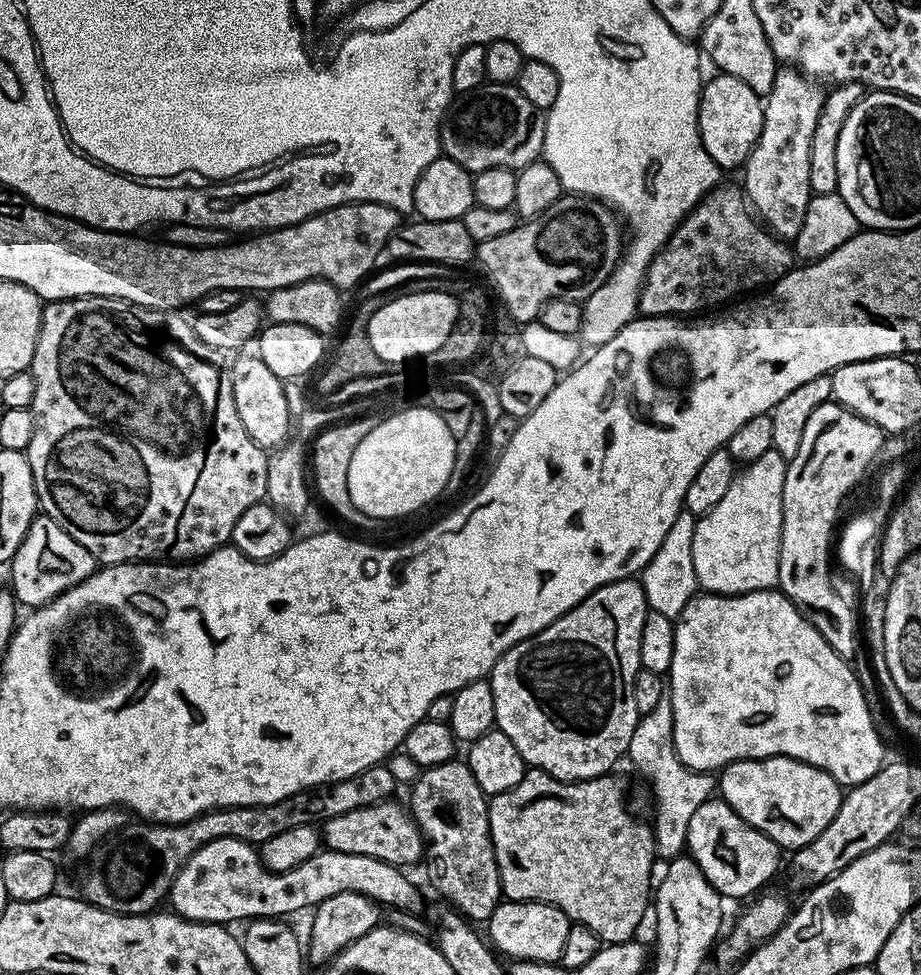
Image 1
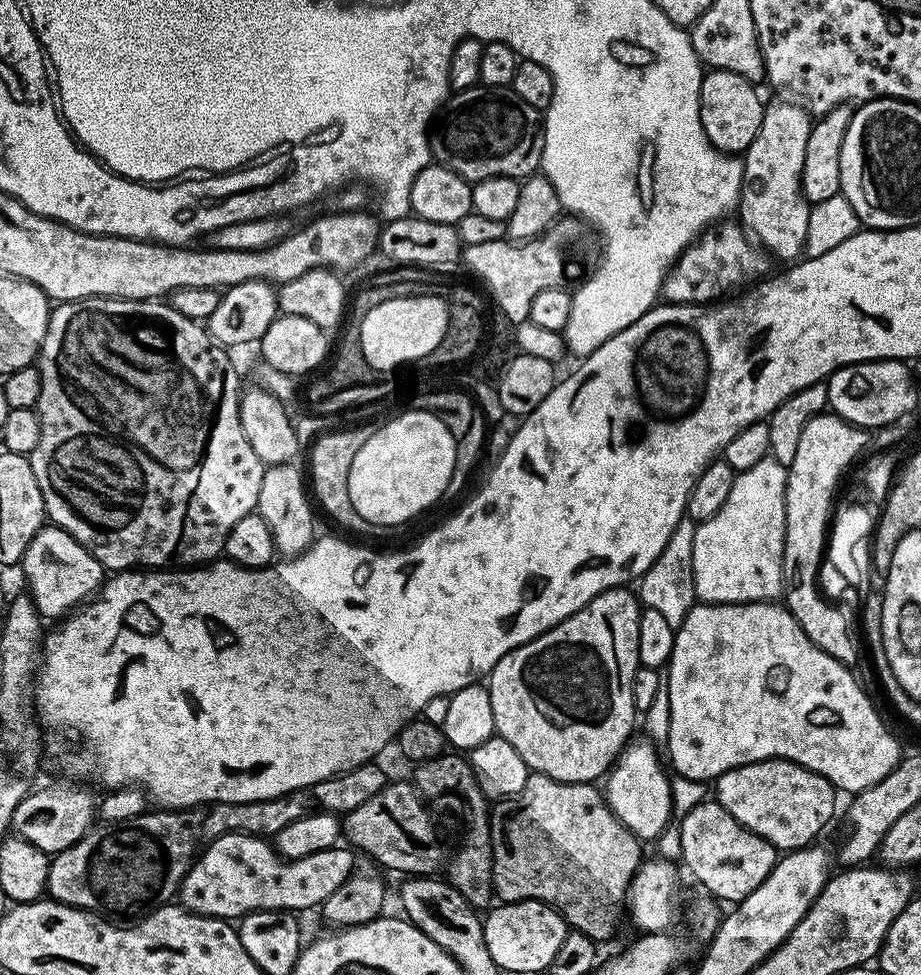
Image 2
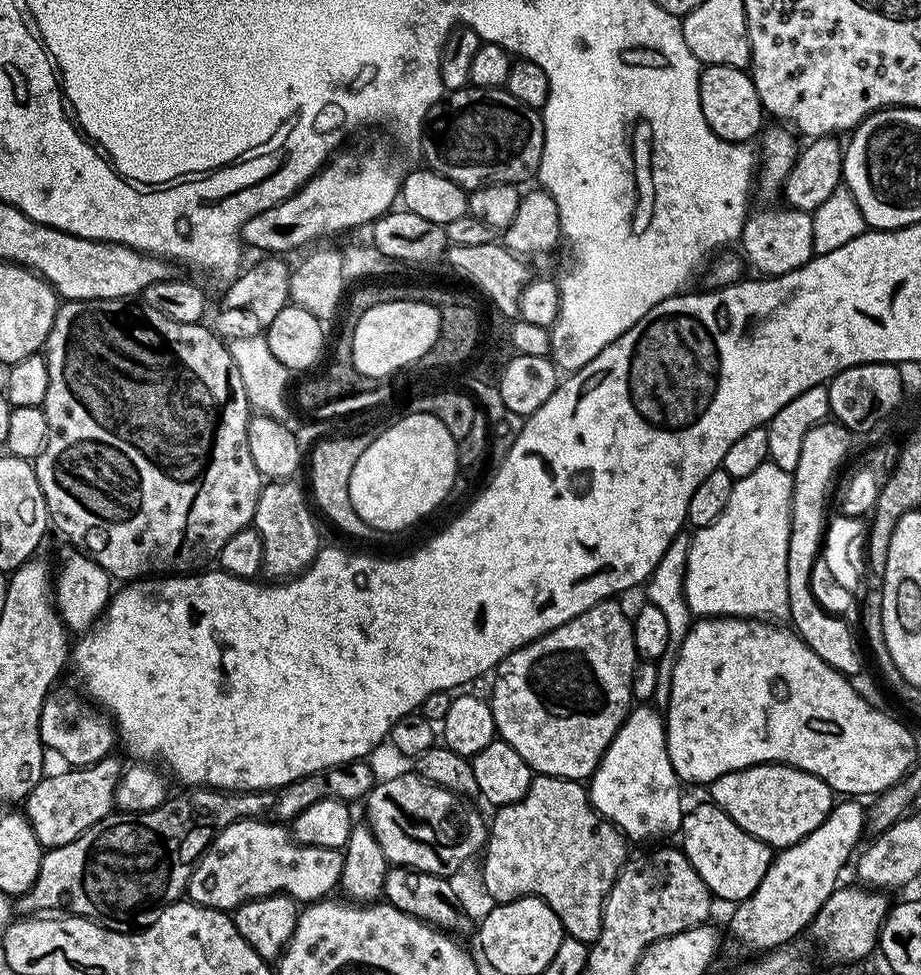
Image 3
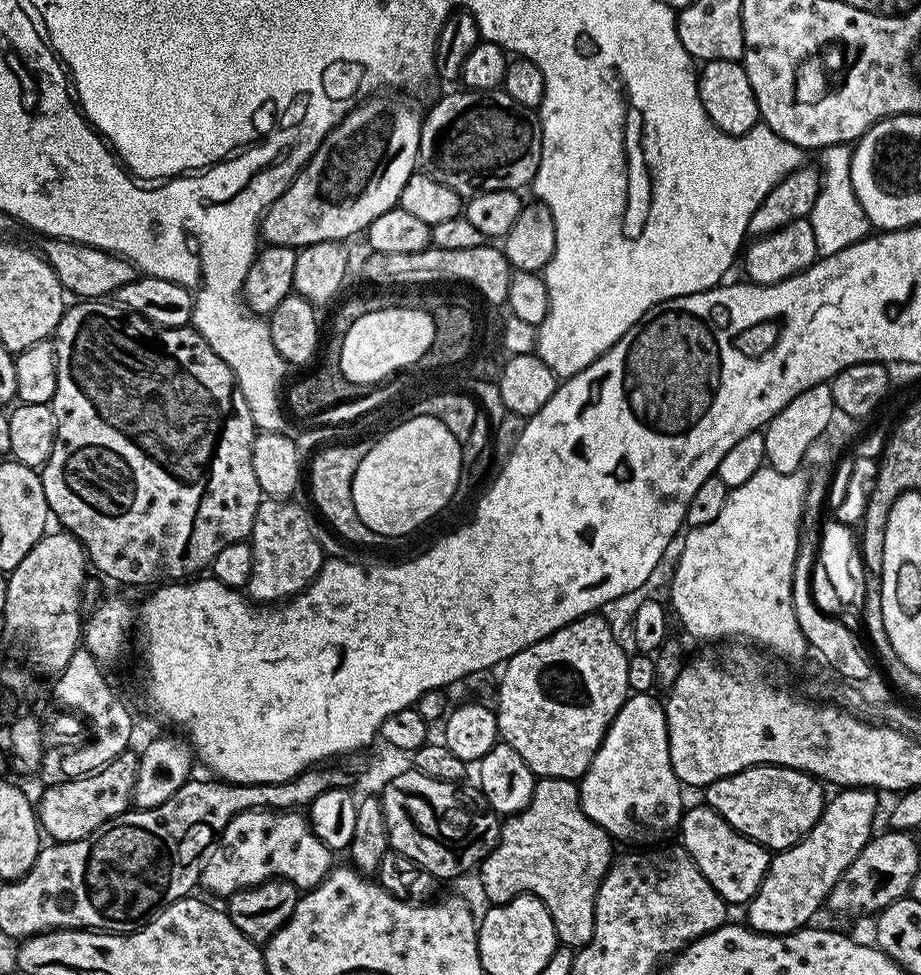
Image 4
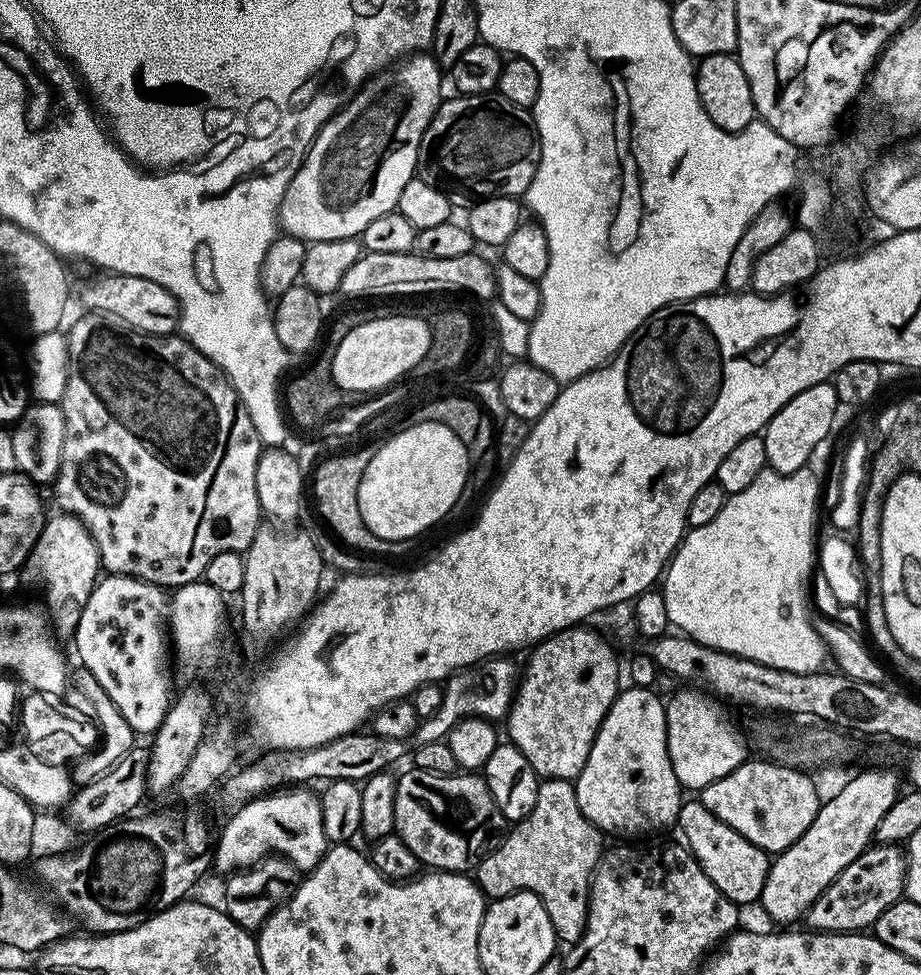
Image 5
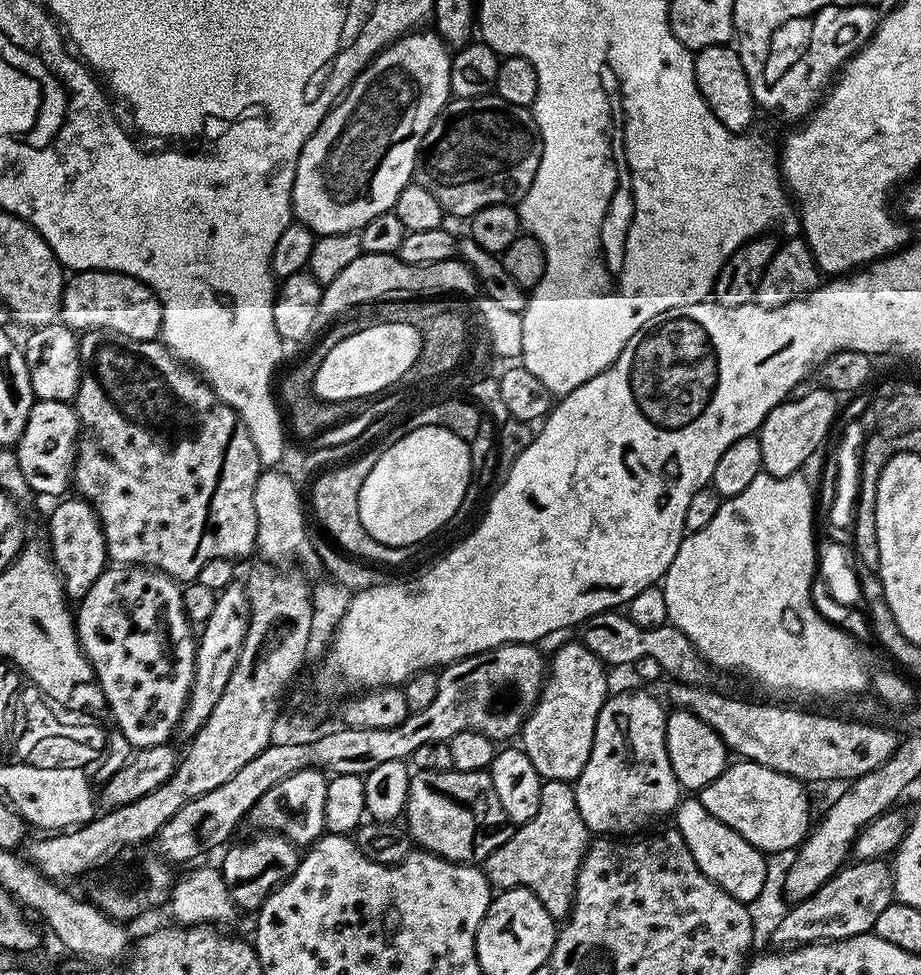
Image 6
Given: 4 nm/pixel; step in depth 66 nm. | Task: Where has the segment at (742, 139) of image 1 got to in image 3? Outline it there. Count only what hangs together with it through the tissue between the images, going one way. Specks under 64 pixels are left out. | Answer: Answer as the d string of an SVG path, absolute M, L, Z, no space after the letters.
M707 65L700 74L700 105L710 130L726 142L742 144L751 141L761 135L766 124L766 113L758 98L758 90L751 75L743 68Z

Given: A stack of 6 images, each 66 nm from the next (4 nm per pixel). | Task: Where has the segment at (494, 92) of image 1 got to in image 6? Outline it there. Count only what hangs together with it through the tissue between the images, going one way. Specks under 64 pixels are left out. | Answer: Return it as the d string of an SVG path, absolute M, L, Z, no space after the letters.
M495 94L473 100L452 98L422 138L412 171L414 183L438 198L449 217L470 218L486 206L515 205L538 174L543 145L529 109L510 106Z

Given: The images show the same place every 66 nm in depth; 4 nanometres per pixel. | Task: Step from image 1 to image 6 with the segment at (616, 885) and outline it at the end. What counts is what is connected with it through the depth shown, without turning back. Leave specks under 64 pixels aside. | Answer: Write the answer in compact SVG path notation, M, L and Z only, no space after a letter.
M545 780L538 814L519 825L502 846L482 861L482 871L493 889L525 888L546 906L553 920L560 922L572 910L580 863L588 852L590 833L578 810L573 785L566 780Z

